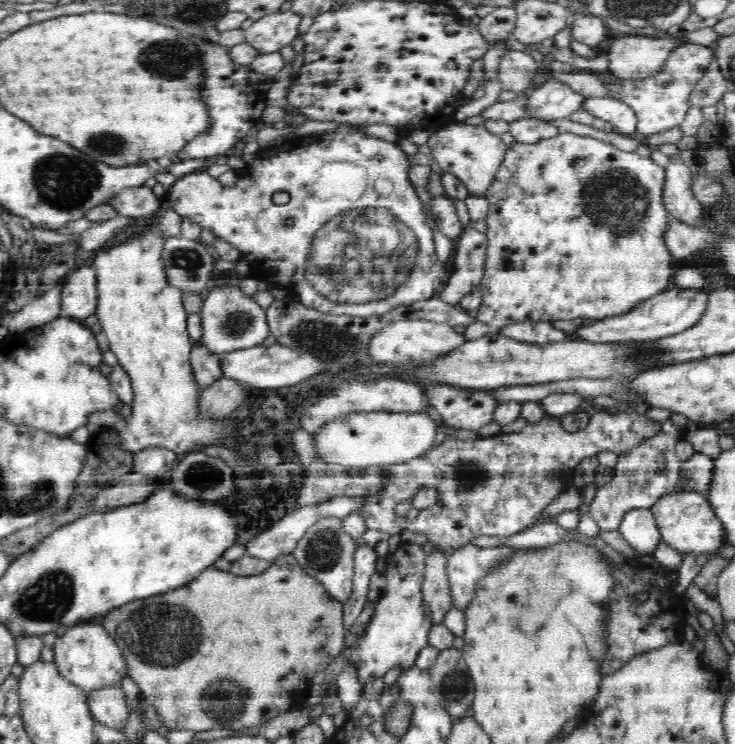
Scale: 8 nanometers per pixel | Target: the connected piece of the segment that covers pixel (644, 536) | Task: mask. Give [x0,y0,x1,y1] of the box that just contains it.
[619,508,661,555]

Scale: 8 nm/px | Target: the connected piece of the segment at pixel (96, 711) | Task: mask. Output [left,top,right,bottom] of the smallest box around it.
[88,685,131,728]

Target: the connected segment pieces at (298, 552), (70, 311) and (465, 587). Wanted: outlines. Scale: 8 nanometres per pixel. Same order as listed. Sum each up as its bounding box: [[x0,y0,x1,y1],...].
[[291,517,356,604],[60,267,97,321],[446,544,526,613]]

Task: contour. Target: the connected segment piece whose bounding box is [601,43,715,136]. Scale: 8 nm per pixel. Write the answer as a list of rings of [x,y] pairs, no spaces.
[[[684,43],[671,51],[665,66],[655,75],[634,80],[621,79],[613,74],[613,77],[601,77],[601,80],[607,90],[613,92],[613,98],[621,100],[635,112],[638,117],[637,131],[640,132],[640,135],[650,136],[680,127],[683,124],[686,112],[690,108],[689,96],[692,94],[695,84],[701,80],[703,73],[708,70],[714,56],[714,46]]]

